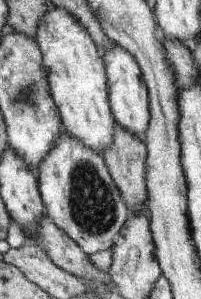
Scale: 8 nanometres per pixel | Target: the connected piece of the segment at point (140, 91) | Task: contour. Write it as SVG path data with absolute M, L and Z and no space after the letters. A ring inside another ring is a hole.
M111 43L104 51L100 51L105 66L108 86L108 100L114 122L119 123L128 133L141 137L150 120L149 91L142 79L142 71L134 55L129 54L115 43Z

